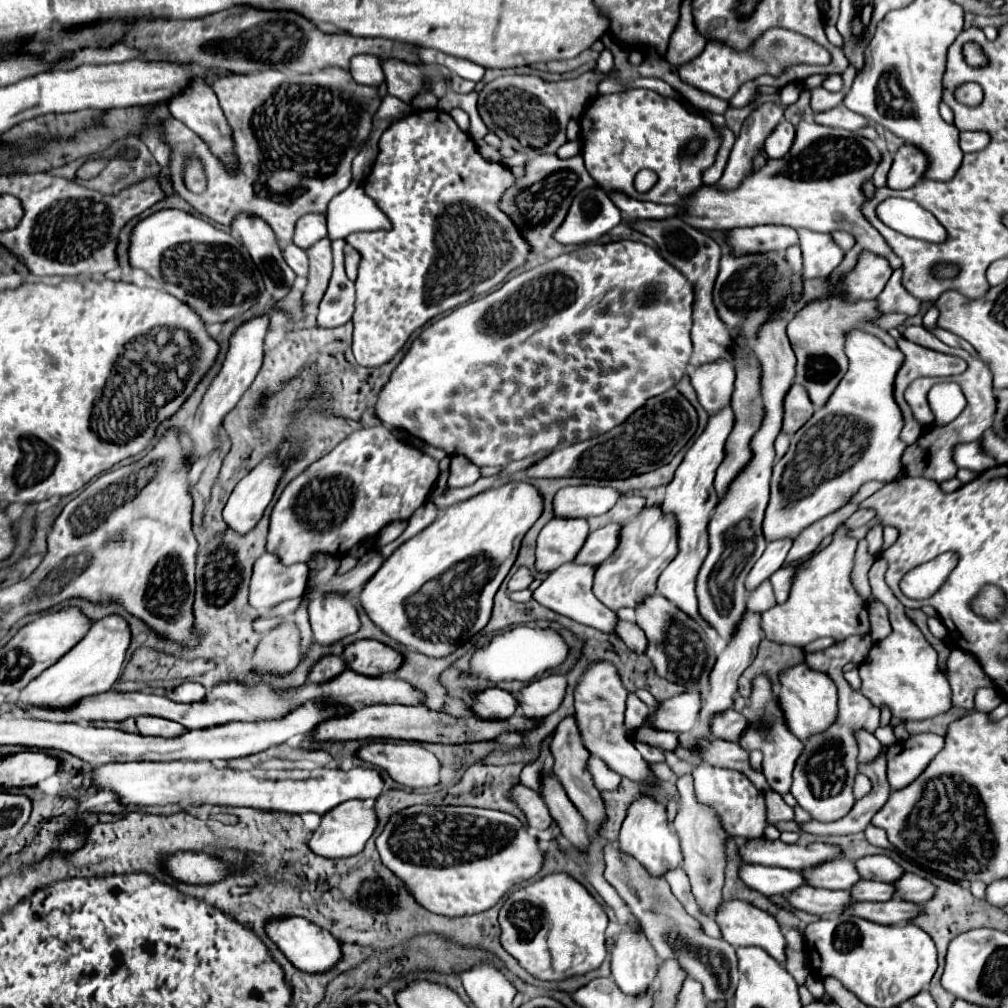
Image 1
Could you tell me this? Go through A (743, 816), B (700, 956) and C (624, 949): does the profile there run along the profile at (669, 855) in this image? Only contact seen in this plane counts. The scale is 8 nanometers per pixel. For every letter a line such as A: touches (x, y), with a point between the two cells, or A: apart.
A: apart
B: touches (639, 863)
C: apart

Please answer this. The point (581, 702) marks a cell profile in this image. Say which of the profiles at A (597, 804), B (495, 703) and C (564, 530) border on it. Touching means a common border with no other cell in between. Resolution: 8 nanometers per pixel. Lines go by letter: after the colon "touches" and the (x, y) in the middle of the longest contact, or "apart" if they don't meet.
A: touches (580, 736)
B: apart
C: apart

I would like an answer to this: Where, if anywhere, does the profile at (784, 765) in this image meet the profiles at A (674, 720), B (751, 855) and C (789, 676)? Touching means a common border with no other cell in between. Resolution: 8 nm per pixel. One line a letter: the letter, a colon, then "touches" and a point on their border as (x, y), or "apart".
A: apart
B: apart
C: touches (785, 717)

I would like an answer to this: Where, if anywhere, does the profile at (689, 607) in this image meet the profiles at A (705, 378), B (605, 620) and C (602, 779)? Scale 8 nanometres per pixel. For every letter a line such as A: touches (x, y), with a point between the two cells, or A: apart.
A: touches (720, 408)
B: apart
C: apart

